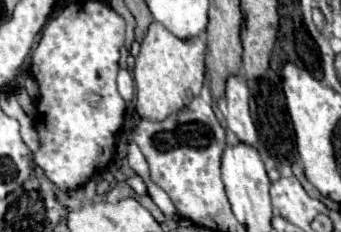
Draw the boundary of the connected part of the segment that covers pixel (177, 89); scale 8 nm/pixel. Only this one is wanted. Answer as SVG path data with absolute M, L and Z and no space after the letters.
M152 22L148 26L134 66L136 110L142 118L164 120L172 112L182 110L194 96L200 94L204 84L204 50L206 44L202 36L180 40L160 22Z

